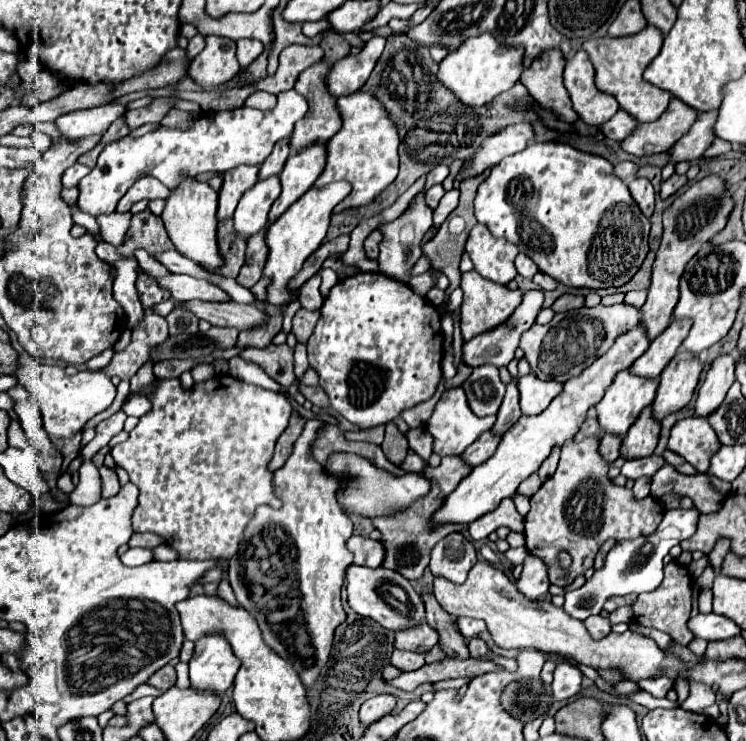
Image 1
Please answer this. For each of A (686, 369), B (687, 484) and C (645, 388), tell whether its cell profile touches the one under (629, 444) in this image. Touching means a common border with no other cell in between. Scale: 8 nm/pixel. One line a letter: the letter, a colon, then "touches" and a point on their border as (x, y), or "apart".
A: touches (652, 416)
B: apart
C: touches (635, 421)

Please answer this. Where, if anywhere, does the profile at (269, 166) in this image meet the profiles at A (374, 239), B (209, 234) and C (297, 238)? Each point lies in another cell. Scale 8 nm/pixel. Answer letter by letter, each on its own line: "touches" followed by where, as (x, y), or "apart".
A: apart
B: apart
C: apart

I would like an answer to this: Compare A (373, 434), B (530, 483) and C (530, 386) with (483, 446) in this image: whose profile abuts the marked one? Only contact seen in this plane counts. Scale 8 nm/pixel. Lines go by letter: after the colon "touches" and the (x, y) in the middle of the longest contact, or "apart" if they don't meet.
A: apart
B: apart
C: apart

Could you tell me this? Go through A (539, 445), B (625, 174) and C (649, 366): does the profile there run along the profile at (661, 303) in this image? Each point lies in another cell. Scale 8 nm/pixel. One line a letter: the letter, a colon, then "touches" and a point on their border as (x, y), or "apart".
A: touches (645, 331)
B: apart
C: touches (662, 332)

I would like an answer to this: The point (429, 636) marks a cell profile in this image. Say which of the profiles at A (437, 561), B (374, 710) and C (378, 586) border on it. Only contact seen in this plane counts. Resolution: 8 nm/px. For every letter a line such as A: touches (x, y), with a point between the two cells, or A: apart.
A: apart
B: apart
C: touches (410, 626)

